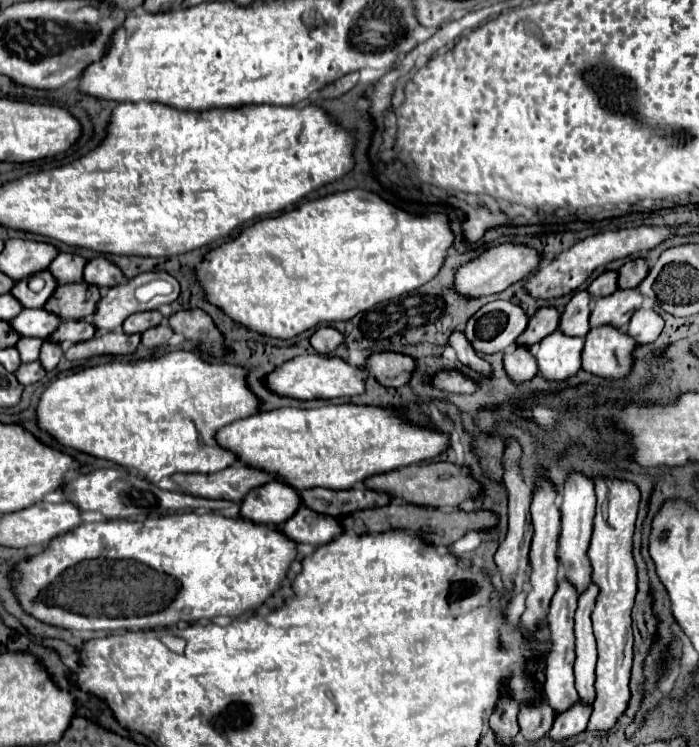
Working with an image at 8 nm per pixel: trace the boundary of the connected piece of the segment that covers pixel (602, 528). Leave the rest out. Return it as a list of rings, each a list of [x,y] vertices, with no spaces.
[[[596,479],[596,519],[588,557],[592,561],[592,581],[598,587],[592,611],[594,635],[598,643],[596,665],[596,699],[588,721],[590,731],[608,731],[624,713],[630,699],[630,667],[632,667],[632,619],[630,611],[636,595],[636,563],[632,557],[632,533],[640,503],[640,491],[628,481]]]

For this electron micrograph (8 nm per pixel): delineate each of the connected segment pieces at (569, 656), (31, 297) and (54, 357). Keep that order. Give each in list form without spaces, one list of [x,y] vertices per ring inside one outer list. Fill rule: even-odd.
[[[564,579],[558,583],[558,591],[552,597],[550,613],[548,613],[548,631],[550,631],[550,653],[548,653],[548,685],[544,685],[548,701],[552,701],[552,707],[556,713],[568,709],[568,705],[578,699],[578,691],[574,687],[574,661],[576,661],[576,651],[574,651],[574,611],[576,611],[576,589]]]
[[[42,271],[40,277],[46,281],[46,285],[44,285],[44,289],[40,293],[34,293],[34,291],[28,289],[28,279],[18,281],[14,285],[14,289],[10,291],[20,301],[20,305],[24,309],[40,309],[40,307],[44,307],[44,301],[48,301],[52,291],[56,289],[56,279],[52,279],[52,275],[48,271]]]
[[[46,341],[40,351],[40,363],[46,371],[52,371],[58,365],[58,361],[62,359],[62,355],[64,355],[64,351],[60,345],[52,345],[50,341]]]

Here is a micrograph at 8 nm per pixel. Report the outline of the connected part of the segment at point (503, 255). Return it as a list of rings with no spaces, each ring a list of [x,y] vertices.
[[[504,243],[498,247],[492,247],[478,259],[462,265],[456,273],[454,289],[460,289],[466,297],[480,297],[480,295],[494,295],[504,291],[512,281],[520,281],[520,277],[526,277],[532,269],[536,269],[540,263],[540,253],[516,243]]]

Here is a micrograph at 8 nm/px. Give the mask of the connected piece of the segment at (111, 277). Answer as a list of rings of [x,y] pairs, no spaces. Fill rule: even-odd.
[[[96,257],[92,261],[86,263],[84,267],[84,283],[88,285],[98,285],[100,289],[104,287],[116,287],[120,283],[124,283],[124,277],[122,277],[122,271],[112,265],[110,261],[106,261],[104,257]]]

